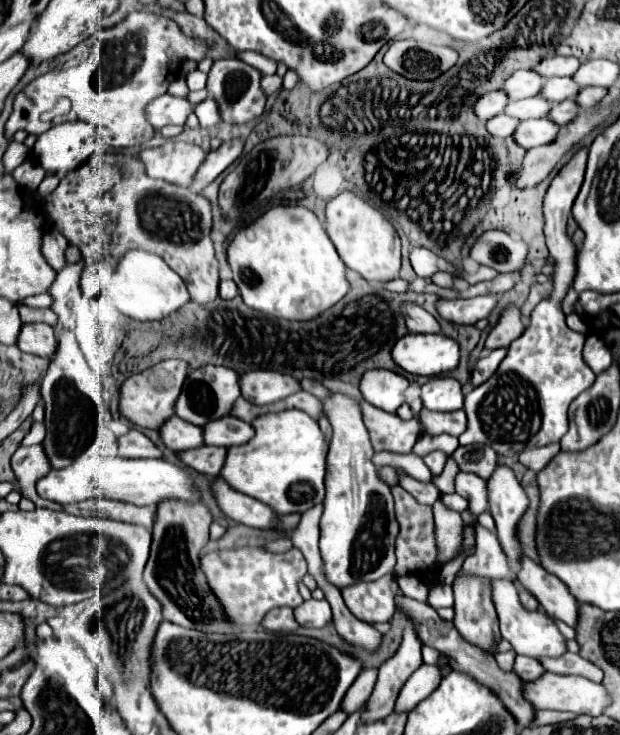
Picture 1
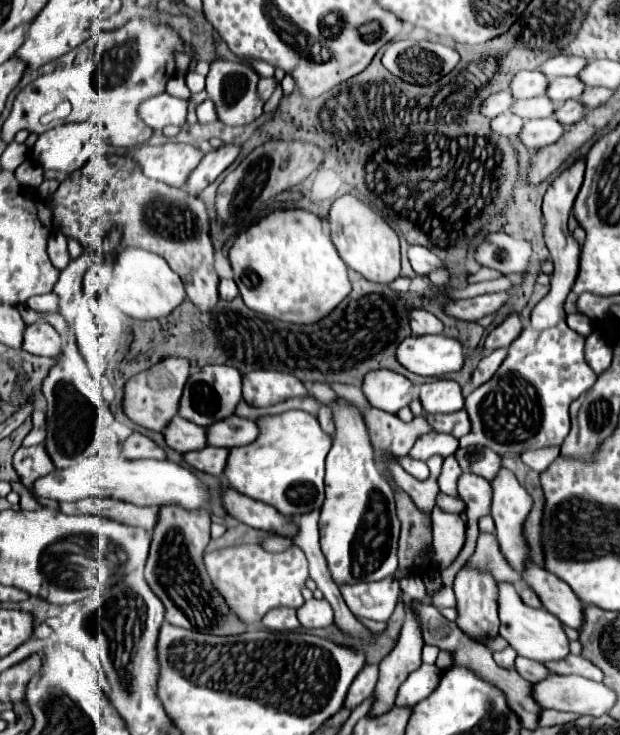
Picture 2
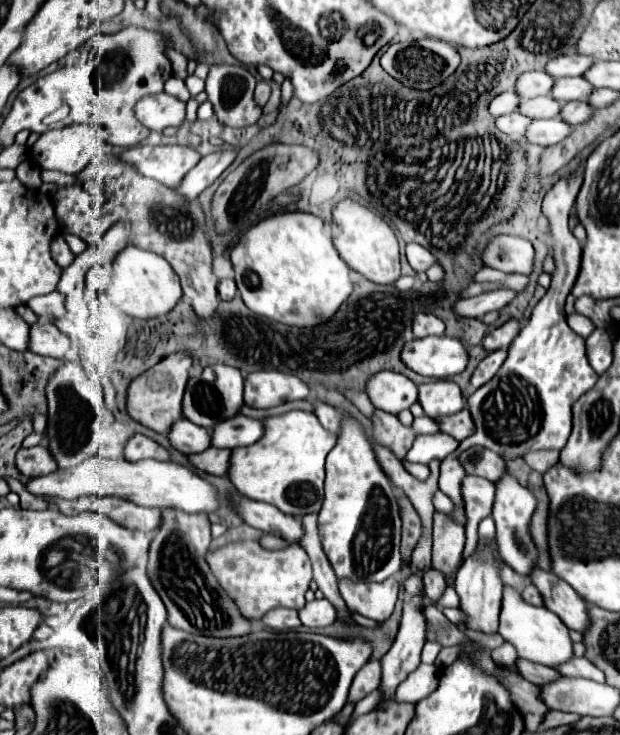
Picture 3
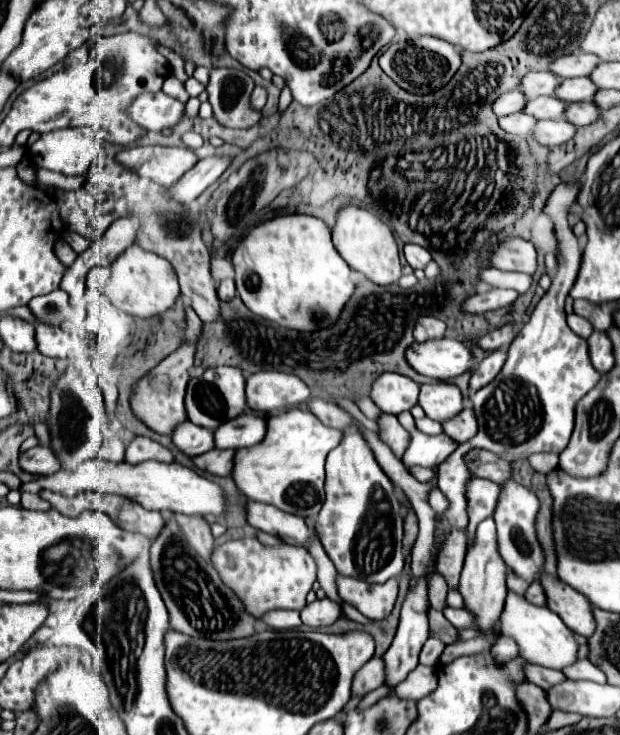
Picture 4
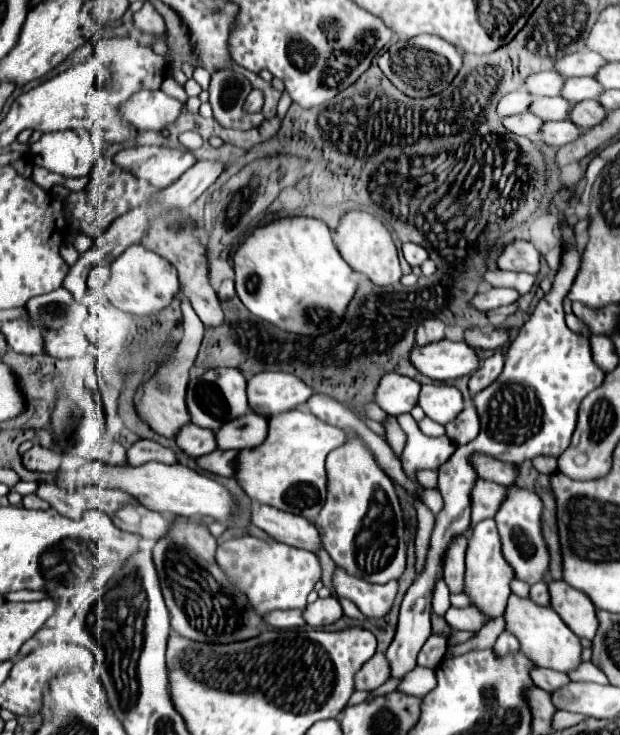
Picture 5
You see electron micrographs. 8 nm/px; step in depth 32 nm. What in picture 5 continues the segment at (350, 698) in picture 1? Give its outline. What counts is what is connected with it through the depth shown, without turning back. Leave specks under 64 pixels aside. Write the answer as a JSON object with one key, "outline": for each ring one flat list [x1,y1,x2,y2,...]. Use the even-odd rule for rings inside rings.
{"outline":[[374,654,356,674,354,688,356,690,376,690,388,680,388,662,384,654]]}

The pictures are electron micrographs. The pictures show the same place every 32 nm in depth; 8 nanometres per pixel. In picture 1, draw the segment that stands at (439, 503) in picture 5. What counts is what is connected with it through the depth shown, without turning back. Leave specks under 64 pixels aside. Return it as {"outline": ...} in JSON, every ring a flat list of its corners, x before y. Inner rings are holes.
{"outline":[[456,494,442,496,442,502,444,502,448,508,452,508,452,510,458,510,458,512,462,512,462,510,466,510,466,508,468,508,468,500,464,500,464,498,456,496]]}

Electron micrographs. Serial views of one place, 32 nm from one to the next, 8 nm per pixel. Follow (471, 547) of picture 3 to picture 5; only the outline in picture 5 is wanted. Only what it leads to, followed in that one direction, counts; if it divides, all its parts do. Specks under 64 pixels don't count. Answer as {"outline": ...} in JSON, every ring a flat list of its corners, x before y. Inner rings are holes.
{"outline":[[476,480,476,488,472,488,472,522,470,522,470,530,486,518,492,518,502,500,506,496,506,488,488,480]]}

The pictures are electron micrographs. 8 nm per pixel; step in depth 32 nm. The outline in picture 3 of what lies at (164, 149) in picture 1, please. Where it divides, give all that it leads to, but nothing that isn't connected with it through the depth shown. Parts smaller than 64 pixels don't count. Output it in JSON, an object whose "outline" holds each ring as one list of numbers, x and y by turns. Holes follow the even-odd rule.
{"outline":[[134,146,122,152,122,160,134,164,144,176,166,186,176,186,200,162,200,154,192,146]]}

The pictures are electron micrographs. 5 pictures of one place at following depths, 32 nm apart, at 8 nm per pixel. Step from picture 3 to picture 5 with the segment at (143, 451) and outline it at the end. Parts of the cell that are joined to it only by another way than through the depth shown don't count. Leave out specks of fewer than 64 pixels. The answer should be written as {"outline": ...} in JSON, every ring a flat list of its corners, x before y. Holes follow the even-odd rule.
{"outline":[[140,438,136,440,128,452,126,452,126,460,128,464,132,466,140,466,140,464,146,464,150,460,156,460,156,462,164,462,164,464,176,464,176,456,170,448,164,448,160,446,158,442,154,440,146,440,146,438]]}

